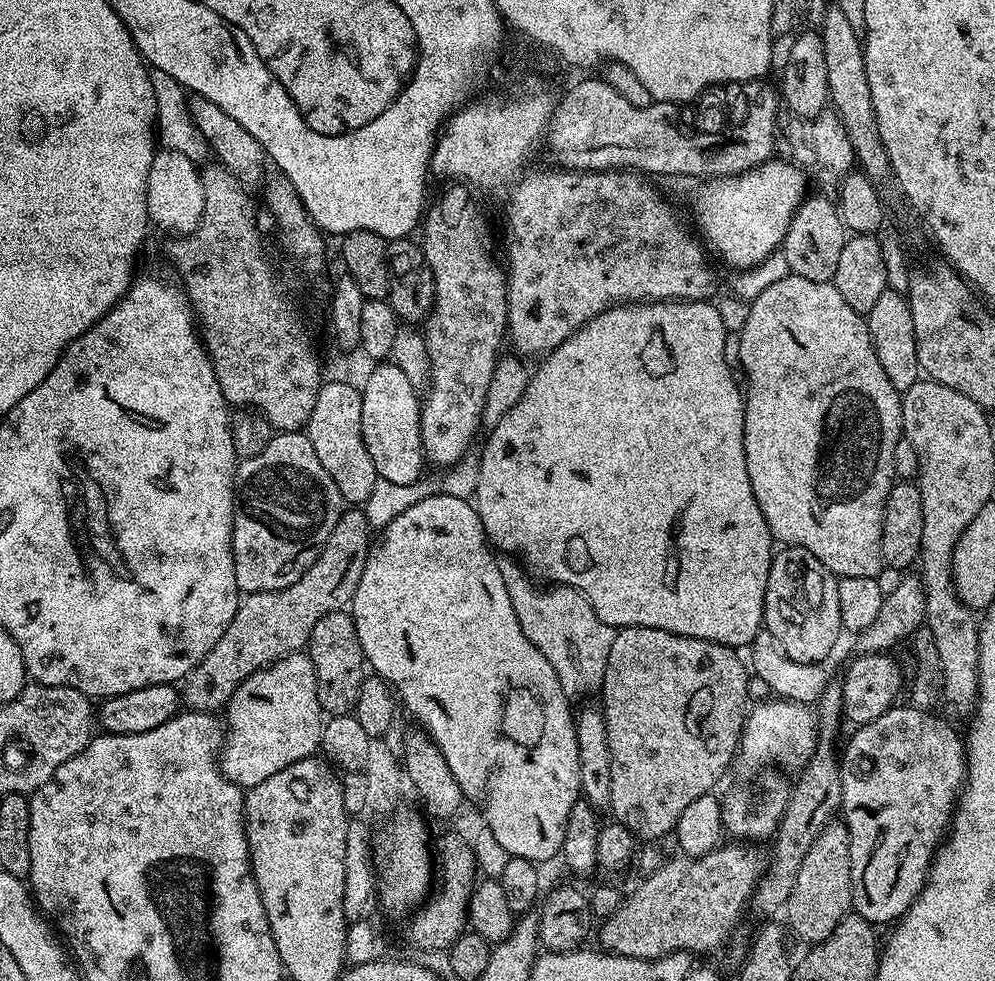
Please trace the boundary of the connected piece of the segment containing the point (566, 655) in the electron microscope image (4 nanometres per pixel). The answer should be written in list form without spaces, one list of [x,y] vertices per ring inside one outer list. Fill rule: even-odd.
[[[511,555],[499,557],[498,570],[502,574],[502,582],[506,582],[506,594],[510,594],[510,606],[514,606],[514,614],[518,614],[522,634],[526,634],[526,638],[546,654],[546,662],[554,666],[554,674],[558,674],[558,682],[562,682],[562,690],[569,698],[599,693],[604,687],[606,662],[610,658],[610,646],[614,646],[617,629],[598,618],[594,606],[590,606],[577,588],[570,588],[567,584],[539,588],[532,584],[521,561]]]

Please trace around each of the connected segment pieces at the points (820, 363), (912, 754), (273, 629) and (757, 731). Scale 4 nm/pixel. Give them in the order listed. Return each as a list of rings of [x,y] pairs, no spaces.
[[[789,274],[774,286],[766,286],[758,298],[747,305],[748,317],[744,325],[738,328],[741,352],[739,367],[744,370],[748,379],[744,397],[744,449],[746,450],[746,470],[750,474],[750,486],[754,490],[754,498],[758,498],[758,506],[762,510],[762,518],[766,518],[766,526],[773,537],[781,545],[794,548],[805,548],[822,566],[826,566],[837,578],[877,577],[886,567],[880,553],[882,538],[882,518],[884,517],[884,499],[894,483],[892,459],[894,446],[902,439],[900,422],[901,393],[890,386],[890,378],[886,378],[886,370],[882,370],[882,362],[878,362],[878,354],[874,350],[874,342],[870,338],[868,321],[861,313],[850,306],[846,298],[836,288],[835,283],[810,282],[810,278]]]
[[[893,706],[886,714],[874,718],[869,724],[859,725],[855,729],[856,733],[848,740],[848,745],[844,748],[844,756],[839,757],[840,777],[842,778],[842,822],[848,827],[848,837],[850,838],[850,878],[852,879],[852,906],[855,915],[866,918],[873,926],[880,924],[891,925],[904,915],[913,902],[918,898],[918,894],[924,889],[924,881],[928,879],[928,870],[932,862],[932,857],[945,835],[950,824],[950,817],[954,812],[954,805],[958,799],[958,793],[963,785],[966,775],[966,765],[964,763],[964,741],[961,733],[956,733],[944,720],[939,720],[932,712],[923,712],[921,708],[907,706],[900,708]]]
[[[341,511],[338,522],[334,530],[330,530],[330,538],[325,542],[318,558],[309,566],[306,574],[298,578],[298,582],[273,592],[249,592],[241,599],[234,618],[230,626],[226,626],[222,638],[218,638],[218,642],[206,654],[206,658],[202,658],[202,662],[198,662],[198,666],[194,666],[194,670],[190,670],[184,677],[182,704],[185,709],[193,712],[219,713],[230,702],[234,690],[238,690],[238,686],[242,686],[242,682],[246,682],[250,674],[267,668],[268,665],[290,654],[307,649],[310,634],[314,634],[314,626],[318,626],[319,620],[326,618],[326,614],[339,612],[351,605],[354,594],[358,590],[358,582],[362,582],[362,570],[366,566],[370,547],[368,520],[360,512],[363,511]]]
[[[768,698],[765,704],[760,704],[747,713],[744,721],[744,731],[740,734],[739,759],[744,759],[748,768],[764,768],[767,764],[781,764],[784,768],[799,770],[808,763],[813,752],[818,747],[818,725],[815,711],[807,704],[799,704],[793,700],[783,698]]]

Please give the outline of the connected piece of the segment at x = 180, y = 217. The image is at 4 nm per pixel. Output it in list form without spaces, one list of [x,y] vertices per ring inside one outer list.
[[[162,148],[151,162],[147,176],[147,210],[149,221],[171,235],[188,235],[197,228],[205,206],[200,172],[195,161],[173,148]]]

